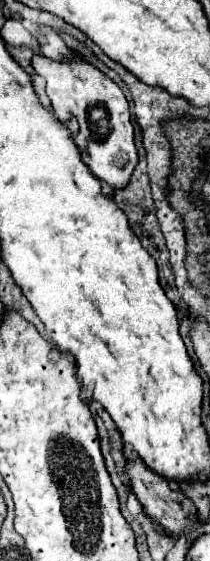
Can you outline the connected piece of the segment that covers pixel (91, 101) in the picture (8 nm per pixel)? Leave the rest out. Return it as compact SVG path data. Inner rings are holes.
M38 52L36 58L32 58L32 68L46 80L46 94L56 116L60 120L68 120L70 116L78 120L80 132L76 136L76 144L82 150L84 164L108 186L124 188L138 162L138 154L134 146L134 128L130 122L128 100L120 86L96 66L88 64L88 60L80 54L72 54L68 60L52 60Z

